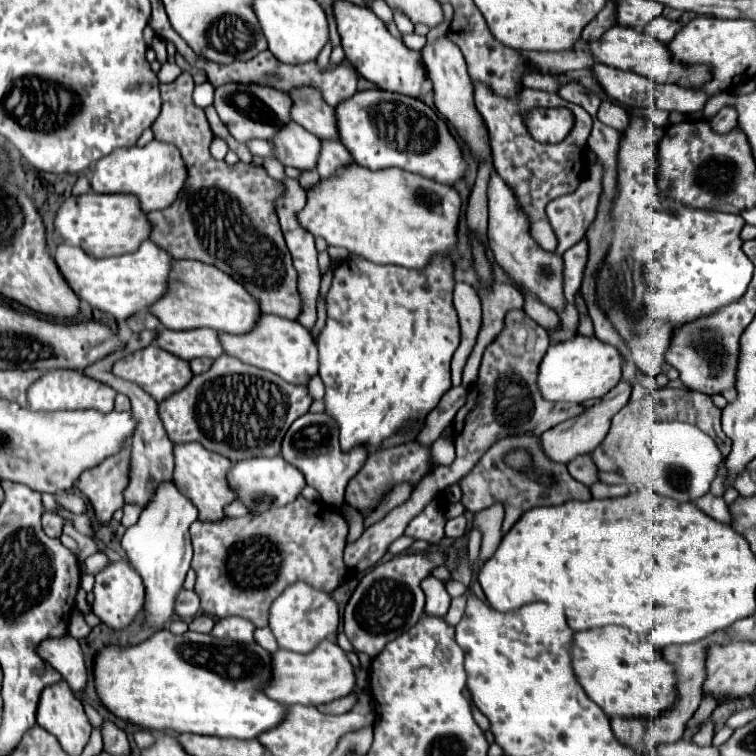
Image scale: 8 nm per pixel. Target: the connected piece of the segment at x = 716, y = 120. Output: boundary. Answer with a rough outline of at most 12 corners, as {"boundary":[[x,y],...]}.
{"boundary":[[722,108],[710,126],[724,134],[738,126],[736,110]]}

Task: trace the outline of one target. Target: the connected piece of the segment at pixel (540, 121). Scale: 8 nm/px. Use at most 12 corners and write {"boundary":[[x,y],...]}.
{"boundary":[[564,107],[534,108],[526,126],[544,144],[562,142],[572,128]]}

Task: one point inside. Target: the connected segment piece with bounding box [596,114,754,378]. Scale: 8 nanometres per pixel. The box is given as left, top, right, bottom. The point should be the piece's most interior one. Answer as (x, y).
(670, 264)

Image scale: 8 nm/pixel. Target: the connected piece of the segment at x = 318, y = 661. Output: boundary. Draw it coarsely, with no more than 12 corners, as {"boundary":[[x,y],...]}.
{"boundary":[[324,640],[310,654],[272,652],[264,690],[318,706],[356,690],[346,652]]}

